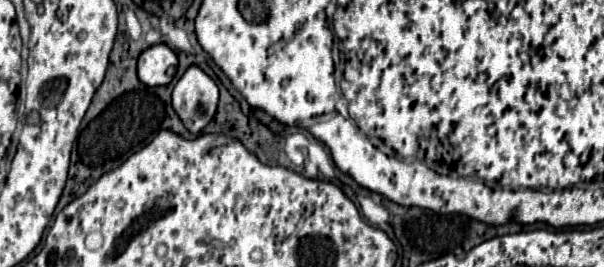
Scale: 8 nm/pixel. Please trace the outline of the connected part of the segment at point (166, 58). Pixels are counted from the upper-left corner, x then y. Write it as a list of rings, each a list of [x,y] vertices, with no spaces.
[[[156,44],[138,56],[138,78],[146,86],[164,86],[174,78],[176,66],[176,54],[166,44]]]

